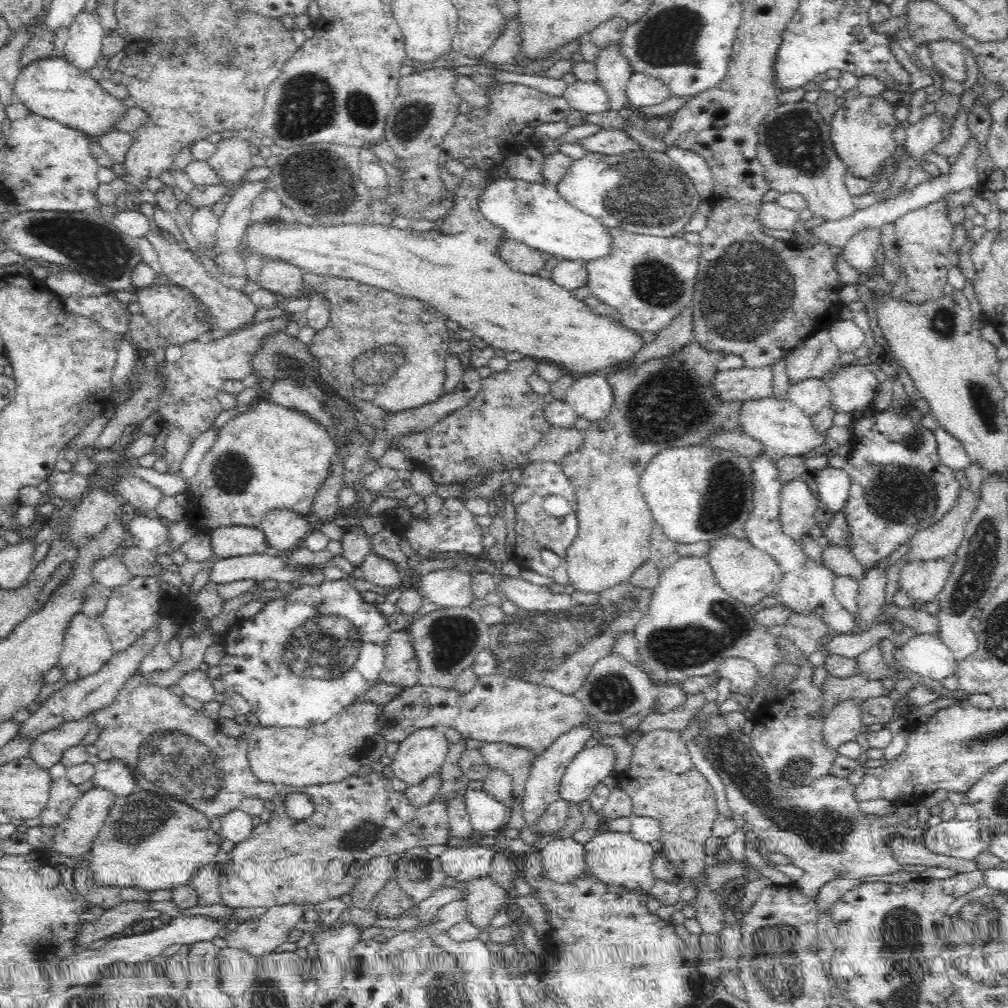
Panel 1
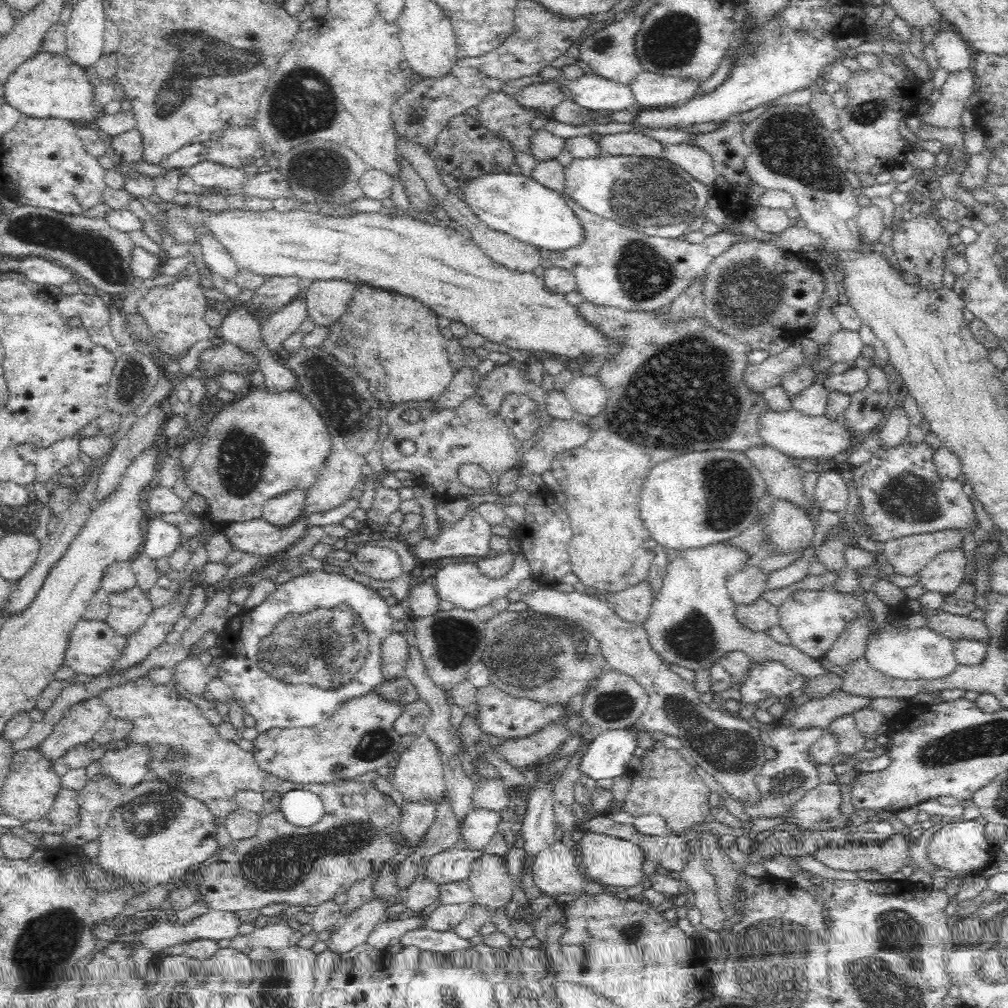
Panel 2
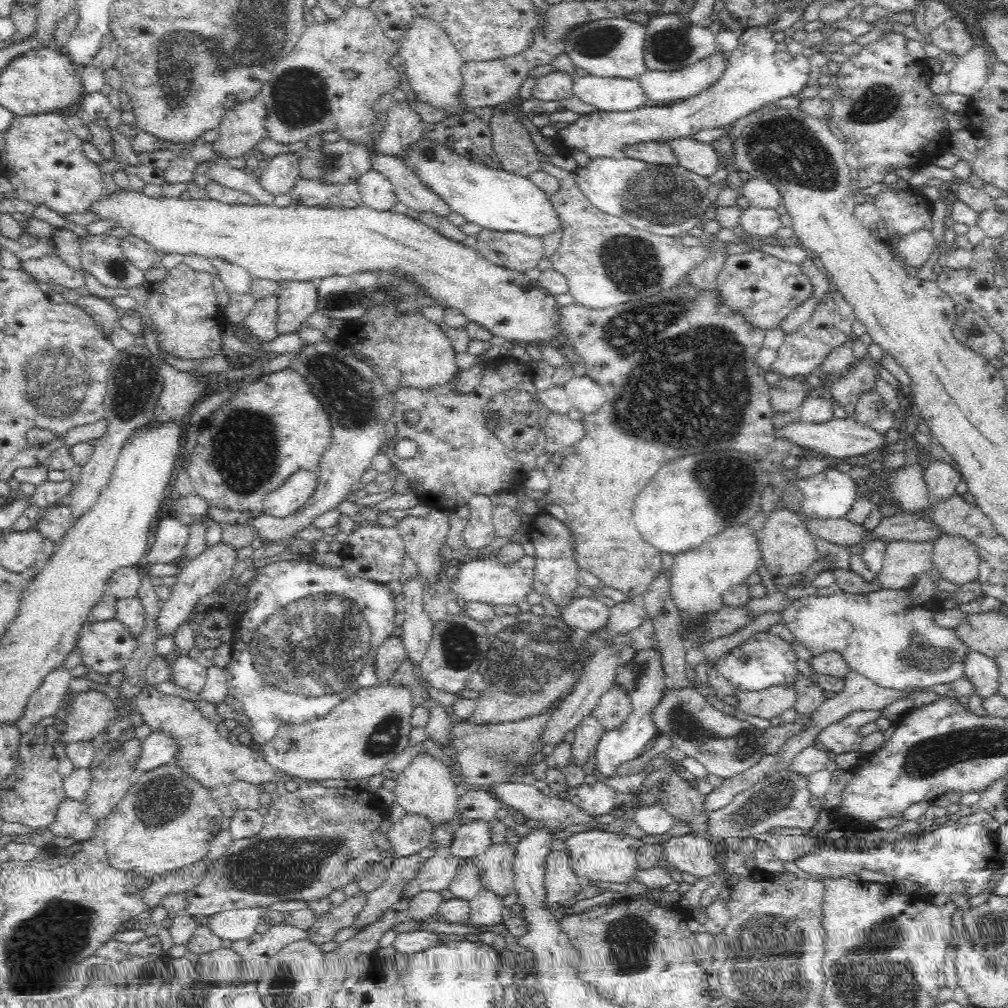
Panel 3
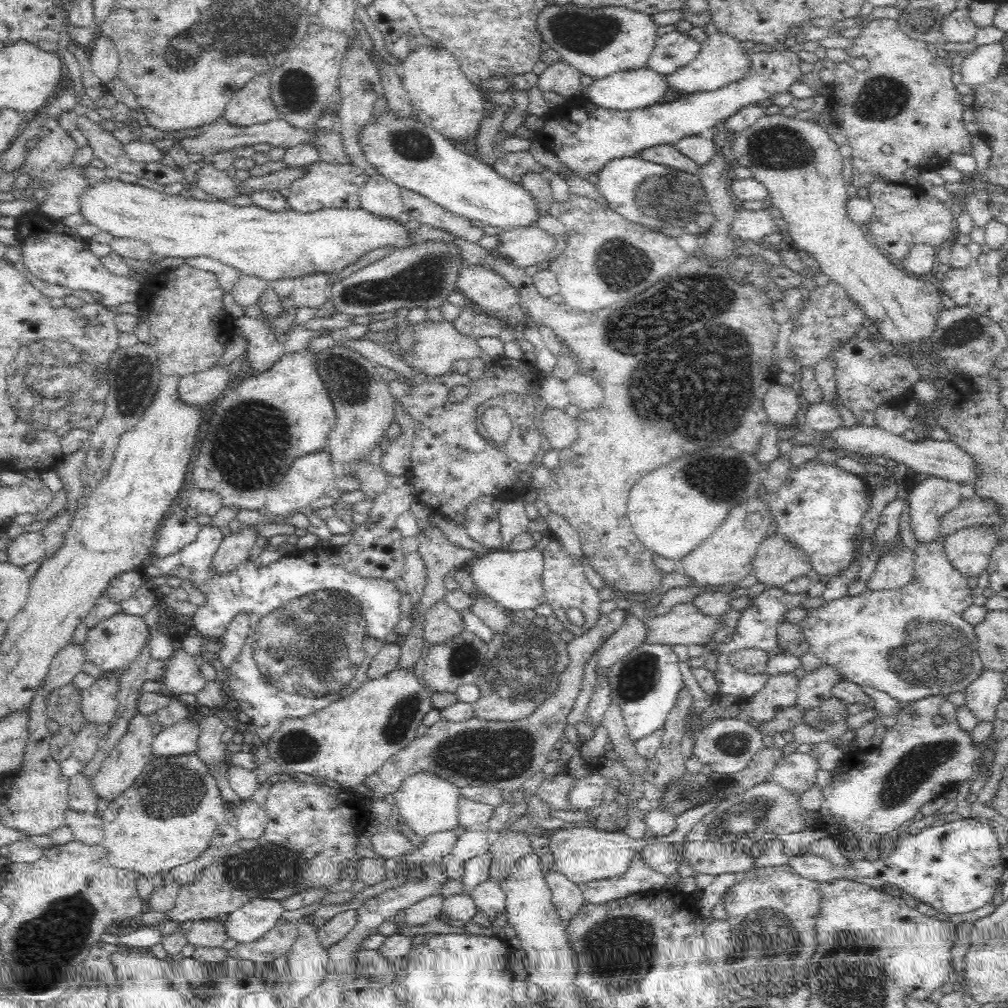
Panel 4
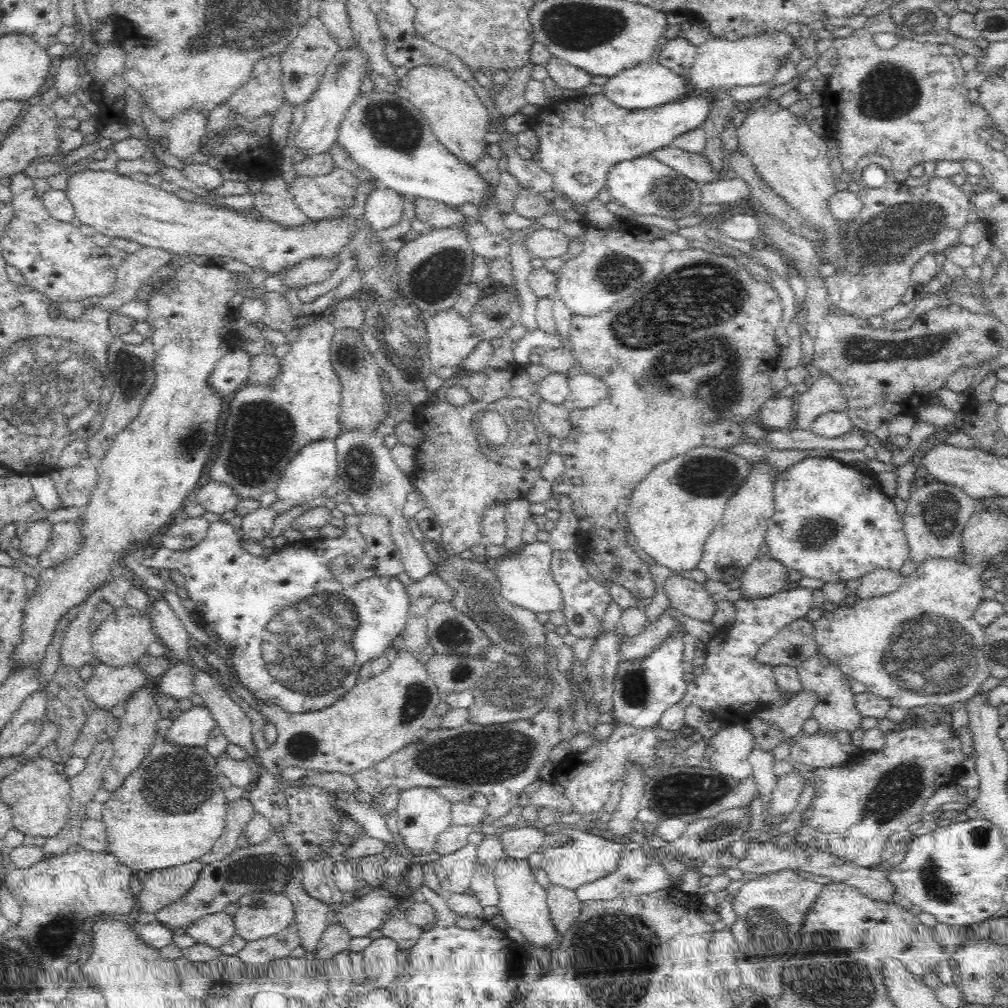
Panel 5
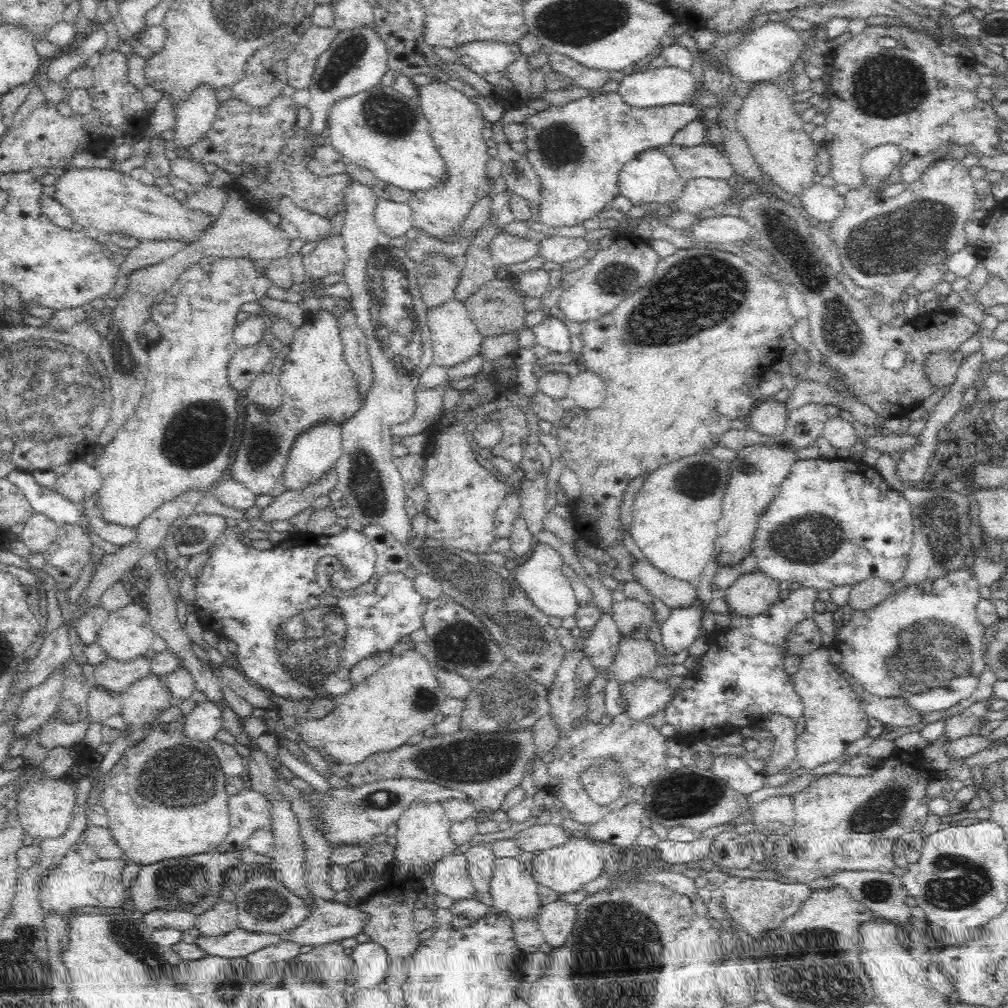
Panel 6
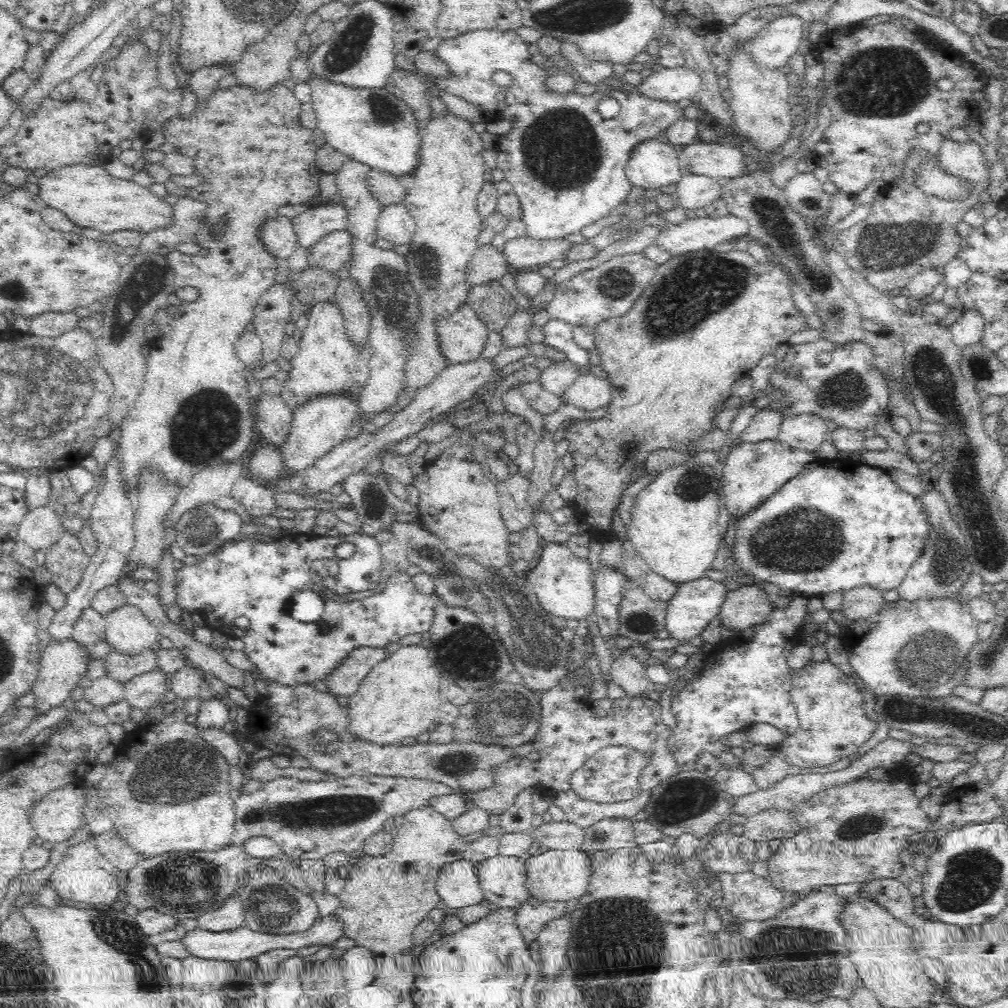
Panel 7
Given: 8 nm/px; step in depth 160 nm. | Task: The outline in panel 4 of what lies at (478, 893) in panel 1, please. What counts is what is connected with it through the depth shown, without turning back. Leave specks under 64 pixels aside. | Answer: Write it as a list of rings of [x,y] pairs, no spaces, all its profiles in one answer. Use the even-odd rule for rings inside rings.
[[[502,831],[500,837],[489,846],[492,854],[490,879],[500,883],[512,873],[513,865],[526,854],[534,853],[530,841],[530,831]]]

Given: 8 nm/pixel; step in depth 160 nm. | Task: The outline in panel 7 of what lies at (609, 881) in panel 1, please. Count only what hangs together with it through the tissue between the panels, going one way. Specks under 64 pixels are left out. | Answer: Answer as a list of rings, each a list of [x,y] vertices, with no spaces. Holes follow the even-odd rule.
[[[545,850],[544,854],[526,856],[525,859],[527,878],[524,887],[528,896],[536,898],[538,903],[566,903],[570,900],[578,900],[586,893],[592,872],[589,869],[589,859],[584,850]]]

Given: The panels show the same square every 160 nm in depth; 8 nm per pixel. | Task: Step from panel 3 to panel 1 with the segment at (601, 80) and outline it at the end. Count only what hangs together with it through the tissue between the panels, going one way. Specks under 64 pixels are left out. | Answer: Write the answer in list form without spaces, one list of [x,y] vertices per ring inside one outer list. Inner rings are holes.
[[[576,80],[566,86],[563,97],[572,109],[586,114],[596,114],[611,108],[608,93],[596,81]]]

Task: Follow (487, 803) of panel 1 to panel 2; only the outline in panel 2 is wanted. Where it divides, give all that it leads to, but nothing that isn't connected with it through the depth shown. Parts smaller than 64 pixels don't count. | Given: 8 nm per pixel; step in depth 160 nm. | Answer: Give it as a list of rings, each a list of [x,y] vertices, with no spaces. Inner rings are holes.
[[[471,808],[462,819],[462,840],[459,846],[471,852],[482,852],[494,837],[500,820],[500,814],[497,812]]]

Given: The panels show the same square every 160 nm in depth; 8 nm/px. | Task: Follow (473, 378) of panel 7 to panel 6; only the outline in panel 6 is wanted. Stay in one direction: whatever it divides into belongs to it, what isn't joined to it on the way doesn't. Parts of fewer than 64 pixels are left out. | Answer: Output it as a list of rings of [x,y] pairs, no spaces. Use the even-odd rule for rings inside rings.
[[[332,464],[318,480],[300,486],[296,490],[285,490],[282,494],[278,495],[274,502],[262,512],[262,522],[276,522],[289,520],[293,516],[300,514],[310,508],[312,503],[320,498],[326,496],[331,490],[334,490],[337,483],[337,474],[335,465]]]

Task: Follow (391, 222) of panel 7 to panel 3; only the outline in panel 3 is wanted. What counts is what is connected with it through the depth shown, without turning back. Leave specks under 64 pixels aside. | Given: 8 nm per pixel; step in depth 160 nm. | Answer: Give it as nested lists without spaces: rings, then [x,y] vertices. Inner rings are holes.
[[[370,169],[359,179],[359,189],[363,205],[368,205],[377,211],[392,211],[397,203],[393,185],[381,172]]]

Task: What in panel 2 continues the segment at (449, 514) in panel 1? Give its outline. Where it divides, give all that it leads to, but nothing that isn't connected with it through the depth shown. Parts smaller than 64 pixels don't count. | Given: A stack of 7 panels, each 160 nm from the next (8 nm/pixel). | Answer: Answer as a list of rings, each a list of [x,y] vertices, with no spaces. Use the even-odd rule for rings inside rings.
[[[470,505],[466,515],[452,524],[439,524],[439,537],[435,541],[422,538],[416,546],[410,546],[412,553],[420,563],[433,562],[450,556],[486,557],[492,554],[489,548],[492,527]]]

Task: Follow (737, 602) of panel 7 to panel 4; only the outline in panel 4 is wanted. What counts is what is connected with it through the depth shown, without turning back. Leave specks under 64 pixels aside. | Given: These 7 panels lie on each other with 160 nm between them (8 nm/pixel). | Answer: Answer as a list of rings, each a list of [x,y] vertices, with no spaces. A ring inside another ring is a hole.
[[[780,535],[765,538],[760,543],[751,565],[756,582],[769,588],[783,587],[812,569],[808,557]]]

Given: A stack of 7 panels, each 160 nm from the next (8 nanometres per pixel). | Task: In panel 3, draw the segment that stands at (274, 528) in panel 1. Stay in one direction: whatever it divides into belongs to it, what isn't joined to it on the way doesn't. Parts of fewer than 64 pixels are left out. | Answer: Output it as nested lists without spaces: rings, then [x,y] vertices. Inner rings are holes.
[[[317,469],[296,470],[286,482],[265,496],[263,514],[278,519],[292,516],[312,498],[318,484],[317,478]]]

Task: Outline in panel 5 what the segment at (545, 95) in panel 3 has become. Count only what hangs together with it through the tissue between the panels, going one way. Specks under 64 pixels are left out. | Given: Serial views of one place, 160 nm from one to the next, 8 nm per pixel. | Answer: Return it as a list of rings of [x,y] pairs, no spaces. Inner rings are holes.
[[[551,55],[551,57],[548,58],[548,62],[545,62],[544,66],[548,71],[549,77],[563,89],[584,89],[586,86],[592,84],[591,80],[594,76],[557,56]]]

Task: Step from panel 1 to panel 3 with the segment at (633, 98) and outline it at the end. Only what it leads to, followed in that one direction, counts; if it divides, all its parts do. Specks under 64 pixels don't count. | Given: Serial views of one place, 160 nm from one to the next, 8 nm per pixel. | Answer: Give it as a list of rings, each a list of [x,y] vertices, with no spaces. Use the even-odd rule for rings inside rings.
[[[718,48],[711,52],[706,58],[702,58],[696,64],[675,71],[656,71],[646,69],[646,72],[639,76],[640,86],[644,89],[650,103],[671,104],[700,94],[703,90],[710,88],[725,71],[729,61],[729,52]]]

